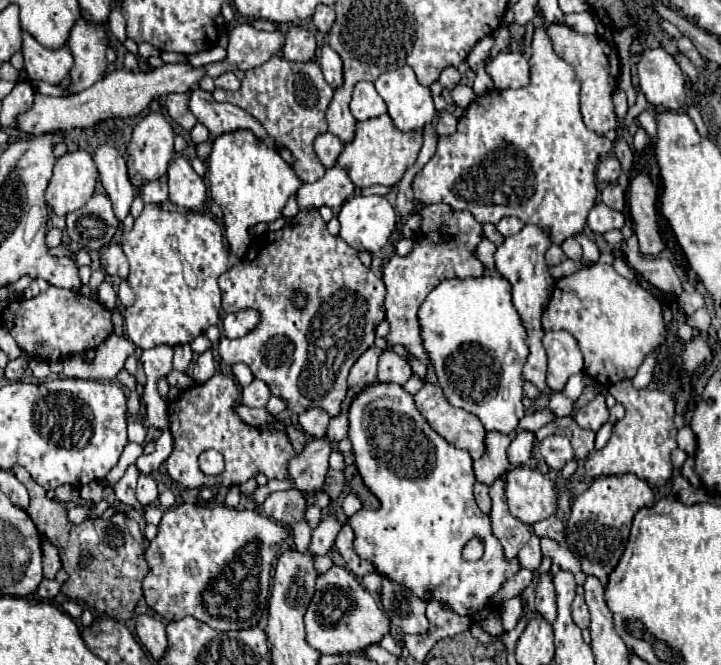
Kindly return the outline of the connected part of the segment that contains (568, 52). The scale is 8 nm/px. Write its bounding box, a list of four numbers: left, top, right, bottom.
[548,24,620,134]

